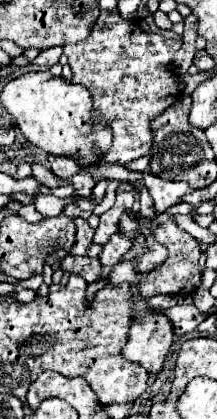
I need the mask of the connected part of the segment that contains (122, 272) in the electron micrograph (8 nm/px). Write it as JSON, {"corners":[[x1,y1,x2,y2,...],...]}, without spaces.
{"corners":[[165,222,161,226,151,226,149,228,153,232,153,238,157,238,159,244,163,244,167,248,167,260,163,264,159,264,157,268,153,268,153,272,147,272,145,276,141,276,137,272,137,268,133,268,133,260,137,256,141,256,141,252,145,252,145,240,135,240,131,250,125,254,122,259,113,267,111,274,107,276,107,286,117,286,121,283,137,286,137,290,143,298,151,298,155,294,195,294,195,290,201,286,201,272,199,272,199,242,187,234,185,230,181,230,175,222]]}

